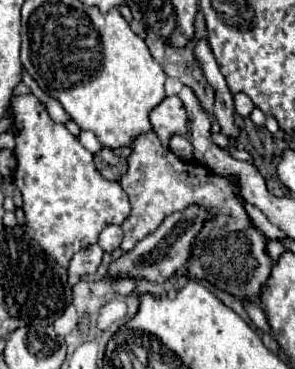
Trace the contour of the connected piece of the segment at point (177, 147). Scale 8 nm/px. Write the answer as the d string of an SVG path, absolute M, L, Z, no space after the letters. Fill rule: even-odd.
M176 135L169 143L170 150L181 159L190 161L193 159L193 148L189 139Z

